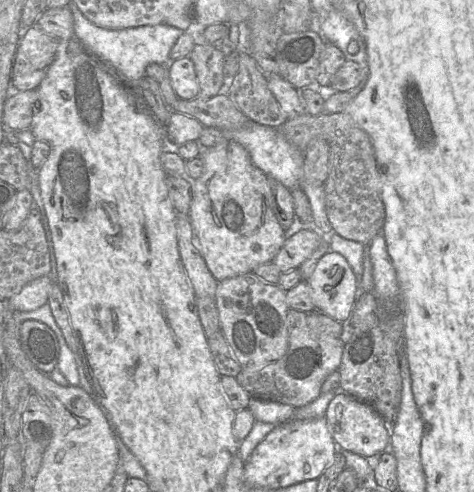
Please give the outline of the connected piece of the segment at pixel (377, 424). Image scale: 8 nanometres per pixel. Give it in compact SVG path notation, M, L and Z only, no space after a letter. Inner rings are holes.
M341 390L330 401L325 418L330 434L332 435L338 449L350 451L367 459L377 457L390 445L390 425L384 418L368 403L363 402Z

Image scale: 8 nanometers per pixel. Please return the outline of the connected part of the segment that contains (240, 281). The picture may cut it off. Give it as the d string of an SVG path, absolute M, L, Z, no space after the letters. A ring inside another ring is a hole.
M248 272L219 281L215 303L220 330L241 367L266 366L286 353L289 307L286 291L279 285L266 283L253 272Z

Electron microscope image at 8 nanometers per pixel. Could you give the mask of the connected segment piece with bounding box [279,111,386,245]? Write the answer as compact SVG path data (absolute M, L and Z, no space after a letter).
M342 112L289 118L279 127L284 136L304 151L311 140L323 138L330 147L330 171L324 182L325 204L333 232L341 237L369 245L385 223L385 207L379 191L379 174L370 136Z

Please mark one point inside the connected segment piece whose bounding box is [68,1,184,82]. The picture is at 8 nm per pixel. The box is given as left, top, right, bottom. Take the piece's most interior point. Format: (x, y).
(130, 50)

